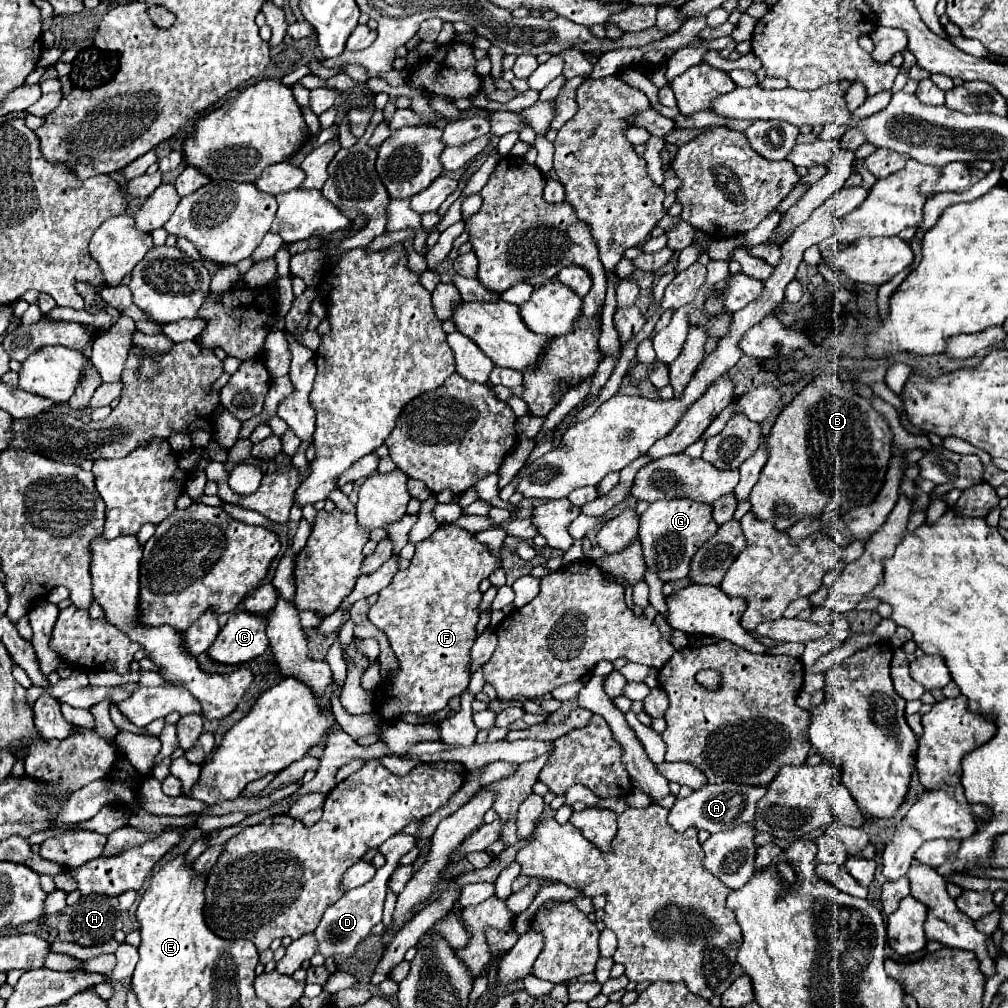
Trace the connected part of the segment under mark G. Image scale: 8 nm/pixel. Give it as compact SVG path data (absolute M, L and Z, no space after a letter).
M687 498L657 500L649 504L639 524L639 536L647 568L655 570L663 582L687 578L695 550L699 550L699 546L703 546L711 536L715 536L717 528L719 526L713 520L713 508L707 504L699 504Z

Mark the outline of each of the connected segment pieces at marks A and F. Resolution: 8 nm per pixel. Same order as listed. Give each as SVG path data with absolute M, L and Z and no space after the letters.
M705 784L703 788L695 790L687 798L677 798L673 808L669 810L669 824L677 832L685 832L687 828L697 828L697 830L707 830L707 832L723 832L733 828L735 824L741 822L753 822L755 818L755 802L767 792L763 786L743 786L743 784Z
M443 524L429 538L417 544L411 566L407 570L399 570L393 576L391 584L379 592L379 600L369 610L369 620L387 634L389 644L399 658L397 676L389 684L381 684L375 688L375 708L383 720L391 722L407 712L439 712L453 696L461 696L461 692L467 690L471 676L469 650L477 638L479 602L483 598L479 584L497 566L499 560L489 552L485 544L475 538L475 534L455 524Z

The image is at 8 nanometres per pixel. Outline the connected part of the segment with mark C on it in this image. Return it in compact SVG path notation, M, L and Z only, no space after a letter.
M239 610L221 628L217 640L209 648L209 656L221 664L243 664L247 660L253 660L269 648L269 638L267 638L265 630L267 630L267 616L247 614L247 610Z

